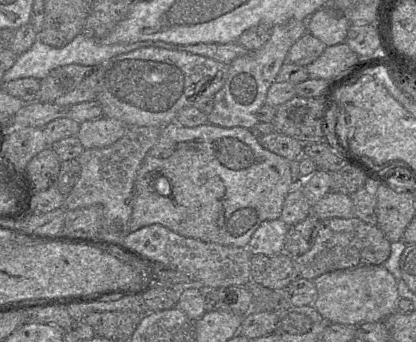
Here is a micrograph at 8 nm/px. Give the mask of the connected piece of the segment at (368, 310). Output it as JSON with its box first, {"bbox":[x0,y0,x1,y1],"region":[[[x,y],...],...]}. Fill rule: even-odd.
{"bbox":[313,265,400,326],"region":[[[383,265],[331,271],[318,276],[313,282],[317,290],[313,305],[329,323],[359,326],[383,321],[396,311],[400,299],[397,279]]]}

